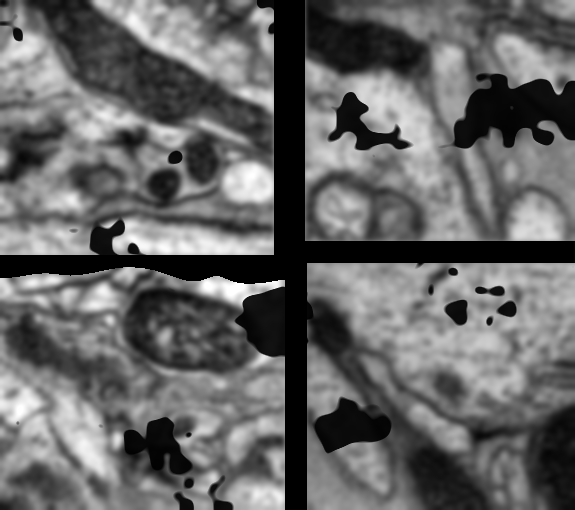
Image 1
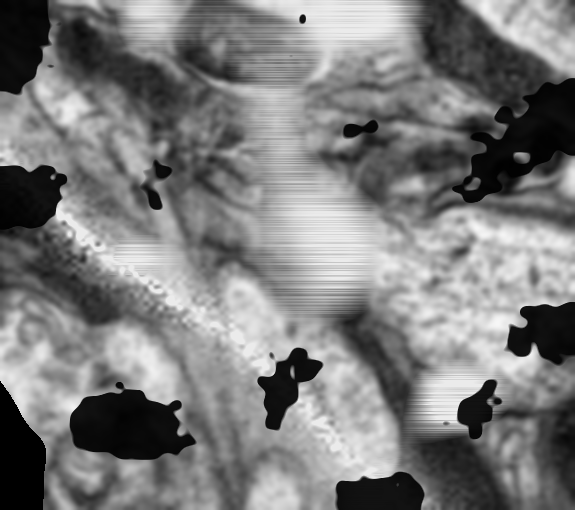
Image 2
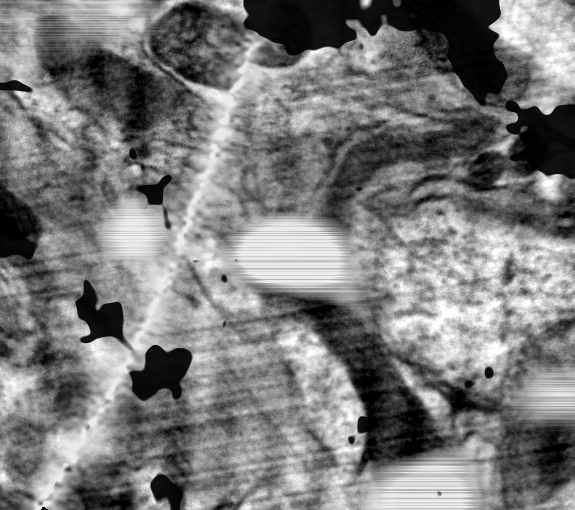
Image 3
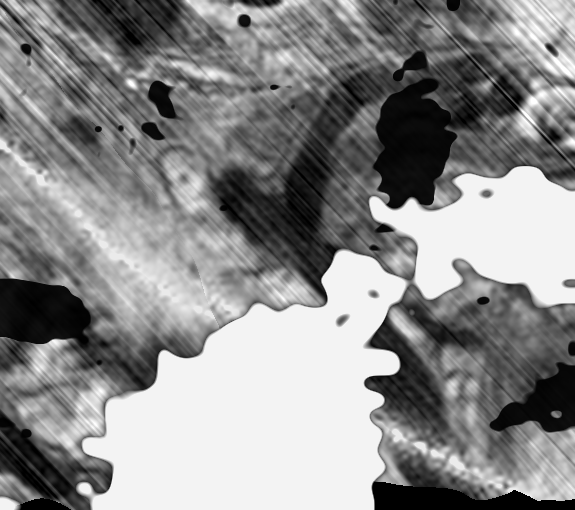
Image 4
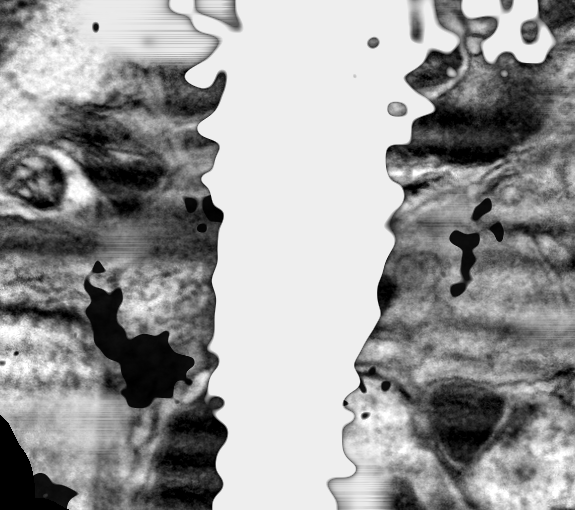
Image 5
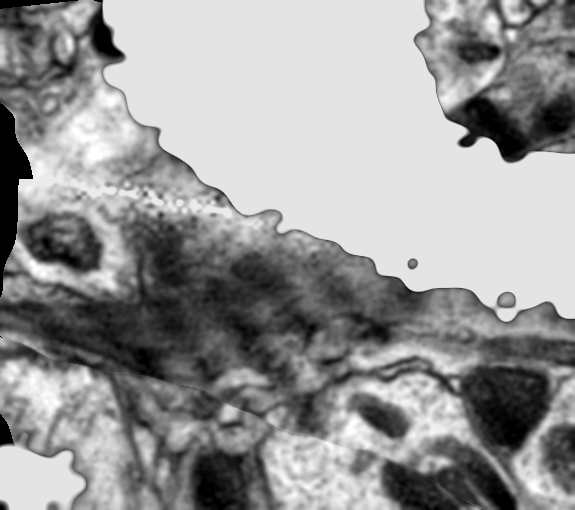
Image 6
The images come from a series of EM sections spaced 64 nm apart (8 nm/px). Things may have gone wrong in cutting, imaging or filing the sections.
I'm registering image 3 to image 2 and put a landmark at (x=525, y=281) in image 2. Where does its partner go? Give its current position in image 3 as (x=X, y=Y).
(x=500, y=276)

